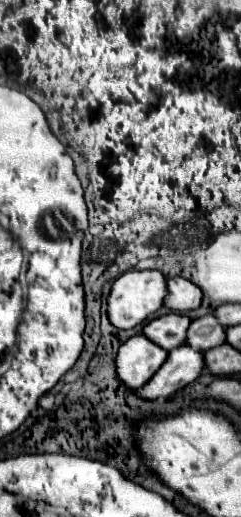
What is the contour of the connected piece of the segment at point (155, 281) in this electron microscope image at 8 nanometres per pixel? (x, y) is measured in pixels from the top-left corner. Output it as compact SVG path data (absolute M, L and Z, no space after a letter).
M157 269L127 271L111 287L111 295L107 299L107 313L117 329L133 329L141 325L149 315L159 311L165 303L165 297L167 297L167 277L161 271Z

